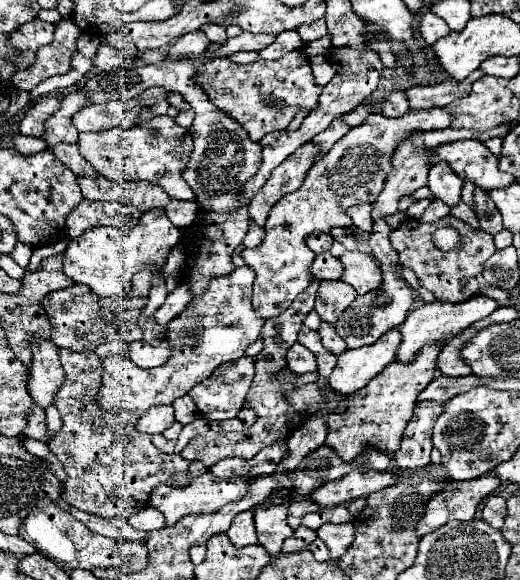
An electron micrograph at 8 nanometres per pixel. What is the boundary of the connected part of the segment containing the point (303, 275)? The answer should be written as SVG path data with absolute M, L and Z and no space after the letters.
M433 108L433 110L419 110L417 114L403 114L401 118L387 118L383 114L373 114L373 118L369 118L369 122L351 128L341 140L337 140L337 144L329 150L329 154L321 160L315 162L315 166L307 172L303 184L295 190L285 194L269 212L269 218L265 222L265 238L263 242L249 250L243 250L243 260L245 264L255 272L255 282L253 282L253 310L257 316L261 316L263 320L271 320L279 314L283 314L289 304L295 300L295 296L299 292L303 292L307 286L311 286L311 282L315 280L311 274L311 264L316 257L305 244L307 236L313 232L331 232L333 226L353 226L351 216L347 214L347 208L355 206L355 204L363 204L363 202L373 202L377 200L377 196L381 194L381 190L385 188L385 180L387 174L393 170L391 166L391 158L395 154L395 148L405 140L411 138L413 134L423 134L423 132L431 132L431 130L441 130L447 128L451 122L451 114L447 114L443 108Z

